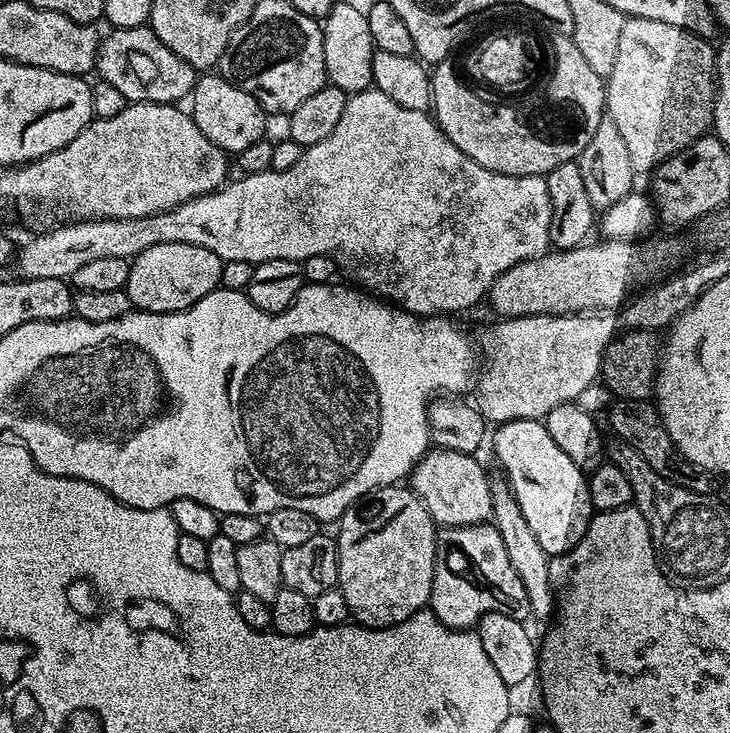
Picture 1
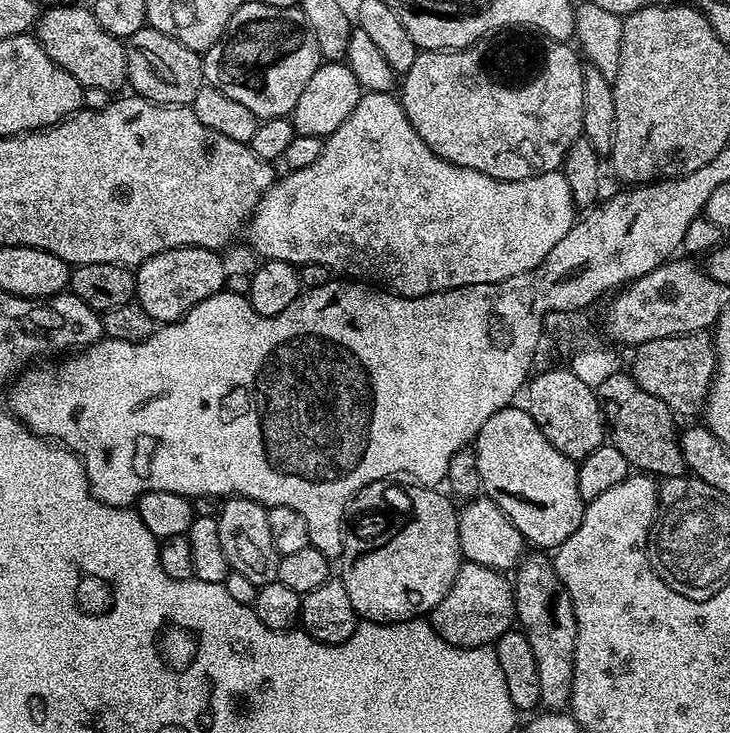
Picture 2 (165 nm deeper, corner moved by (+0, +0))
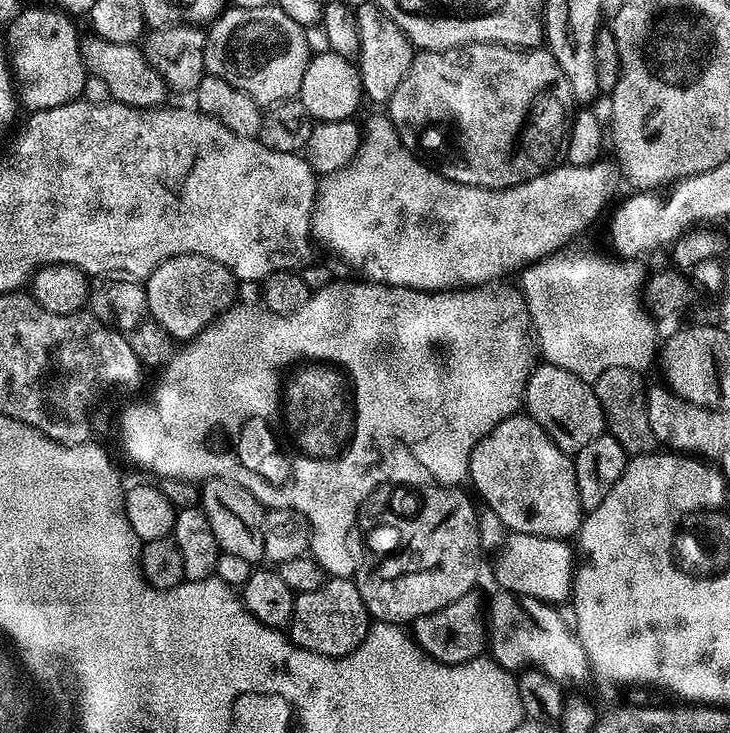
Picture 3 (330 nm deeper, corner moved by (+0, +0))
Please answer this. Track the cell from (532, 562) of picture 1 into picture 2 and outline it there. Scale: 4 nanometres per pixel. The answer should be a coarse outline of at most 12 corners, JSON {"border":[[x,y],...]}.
{"border":[[555,563],[514,569],[516,620],[541,705],[572,698],[576,615]]}

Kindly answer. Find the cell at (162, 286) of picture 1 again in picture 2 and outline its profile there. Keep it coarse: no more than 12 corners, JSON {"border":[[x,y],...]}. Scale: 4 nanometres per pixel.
{"border":[[171,248],[135,269],[135,303],[173,324],[224,291],[211,248]]}

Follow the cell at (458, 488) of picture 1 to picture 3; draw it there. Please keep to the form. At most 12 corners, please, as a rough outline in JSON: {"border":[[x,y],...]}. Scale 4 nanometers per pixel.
{"border":[[514,532],[496,559],[501,589],[560,606],[572,594],[567,539]]}

